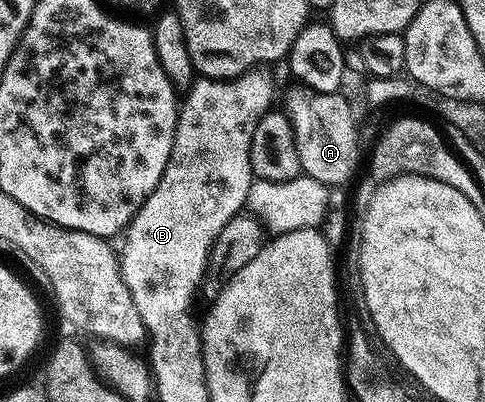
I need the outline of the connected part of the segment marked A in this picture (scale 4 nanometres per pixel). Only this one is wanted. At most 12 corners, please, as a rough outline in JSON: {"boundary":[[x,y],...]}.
{"boundary":[[293,84],[284,113],[301,169],[328,188],[357,170],[344,93]]}

